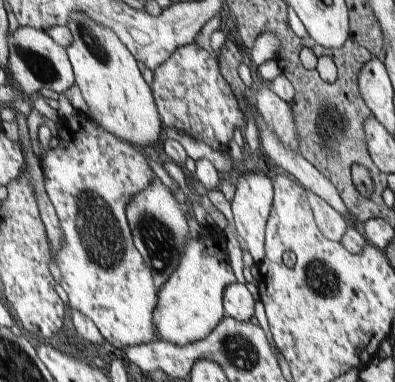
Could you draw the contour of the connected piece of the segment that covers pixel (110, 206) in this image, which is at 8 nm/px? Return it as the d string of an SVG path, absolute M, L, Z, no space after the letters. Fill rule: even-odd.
M75 114L69 120L60 120L54 125L54 131L59 146L43 151L41 166L49 200L55 207L64 232L64 245L57 253L56 264L63 276L61 286L70 298L70 306L90 318L104 340L117 348L124 350L131 345L151 342L157 337L152 314L159 300L159 290L151 269L134 245L126 206L132 196L140 193L153 180L153 172L143 153L137 152L137 147L118 139L85 115Z

